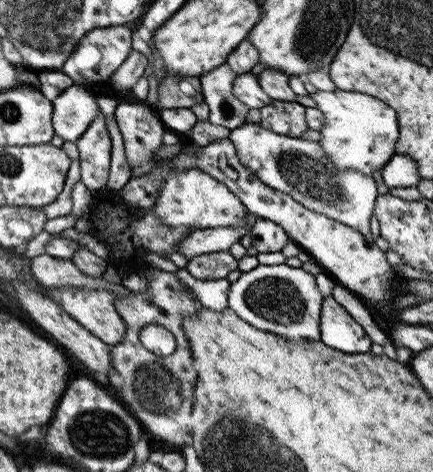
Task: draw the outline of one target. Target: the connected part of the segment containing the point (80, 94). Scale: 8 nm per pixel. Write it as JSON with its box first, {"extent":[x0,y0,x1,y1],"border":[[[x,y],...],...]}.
{"extent":[52,87,98,143],"border":[[[67,87],[61,90],[53,103],[52,123],[55,135],[63,141],[76,143],[88,126],[98,117],[96,95],[90,88]]]}

